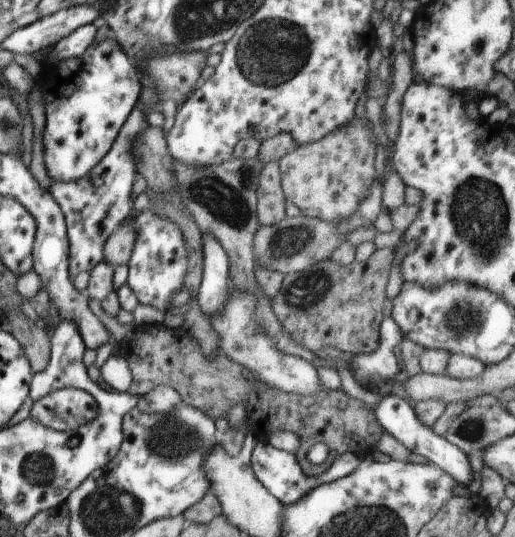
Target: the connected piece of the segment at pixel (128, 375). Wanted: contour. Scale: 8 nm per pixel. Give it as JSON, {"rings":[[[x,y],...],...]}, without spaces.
{"rings":[[[118,352],[111,354],[100,370],[94,364],[88,368],[88,377],[93,382],[99,382],[101,375],[113,390],[127,392],[132,385],[132,370],[123,354]]]}

